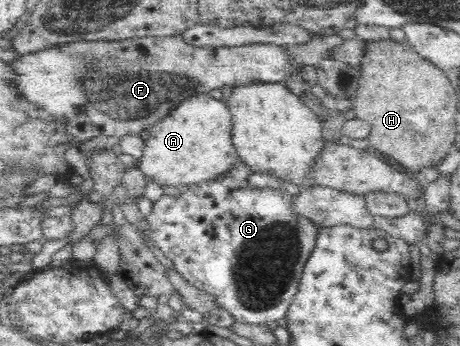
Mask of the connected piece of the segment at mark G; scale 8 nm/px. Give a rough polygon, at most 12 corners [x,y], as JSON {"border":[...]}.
{"border":[[241,161],[163,195],[156,246],[235,321],[287,317],[317,228]]}

